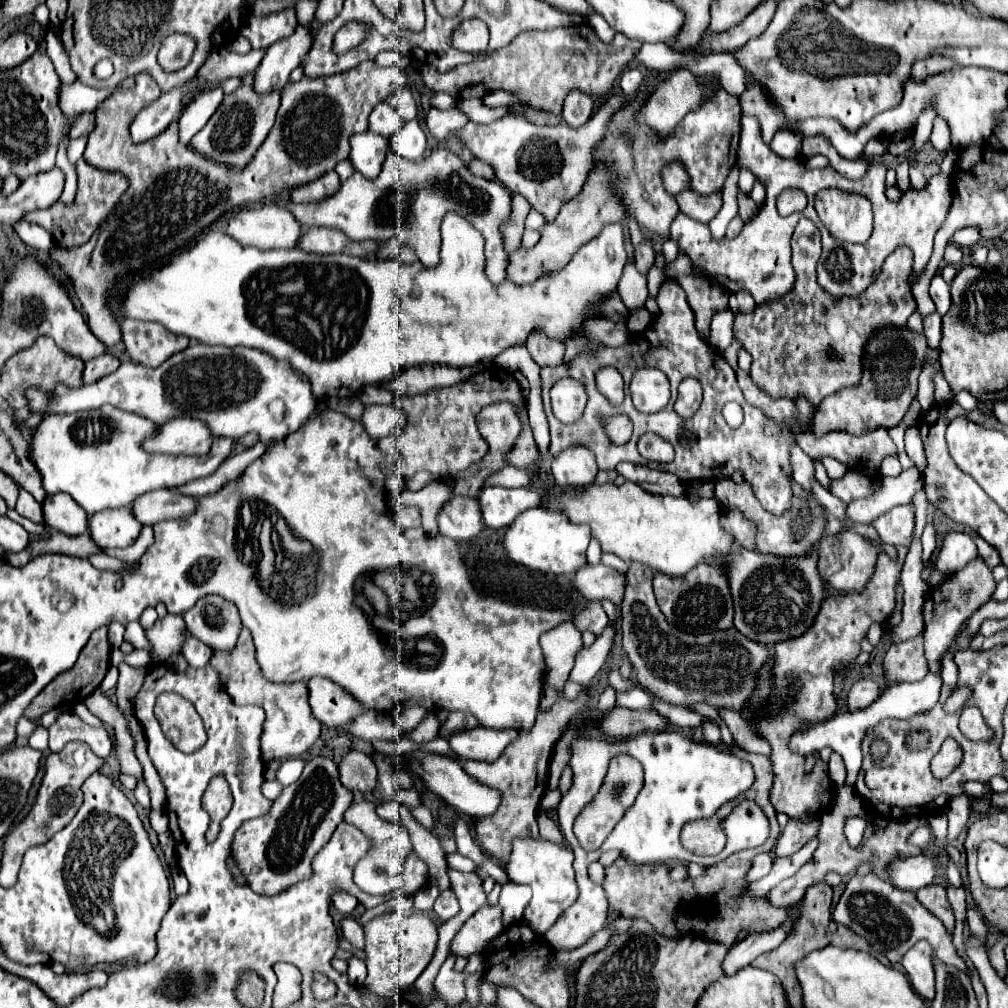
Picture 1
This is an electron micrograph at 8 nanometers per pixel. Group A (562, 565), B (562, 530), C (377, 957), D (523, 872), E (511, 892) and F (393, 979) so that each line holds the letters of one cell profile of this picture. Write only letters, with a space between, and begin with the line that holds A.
A B
C F
D
E

